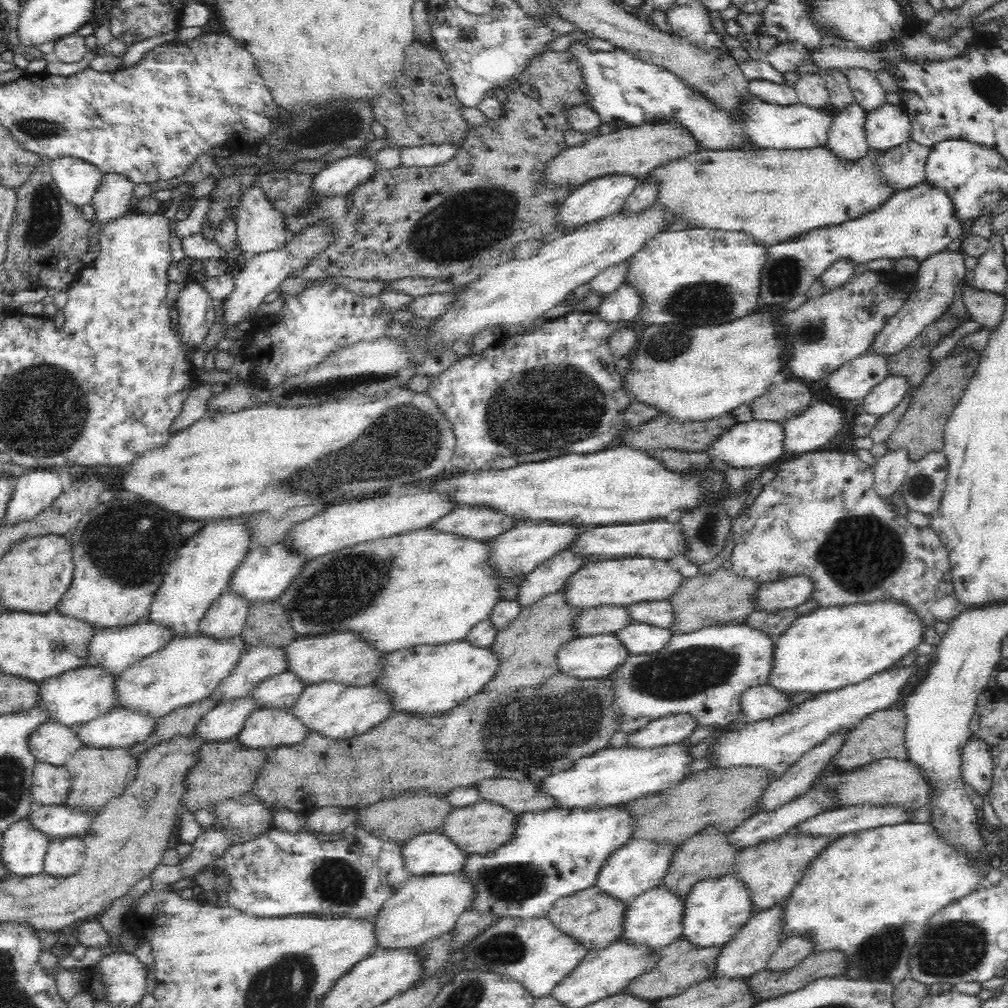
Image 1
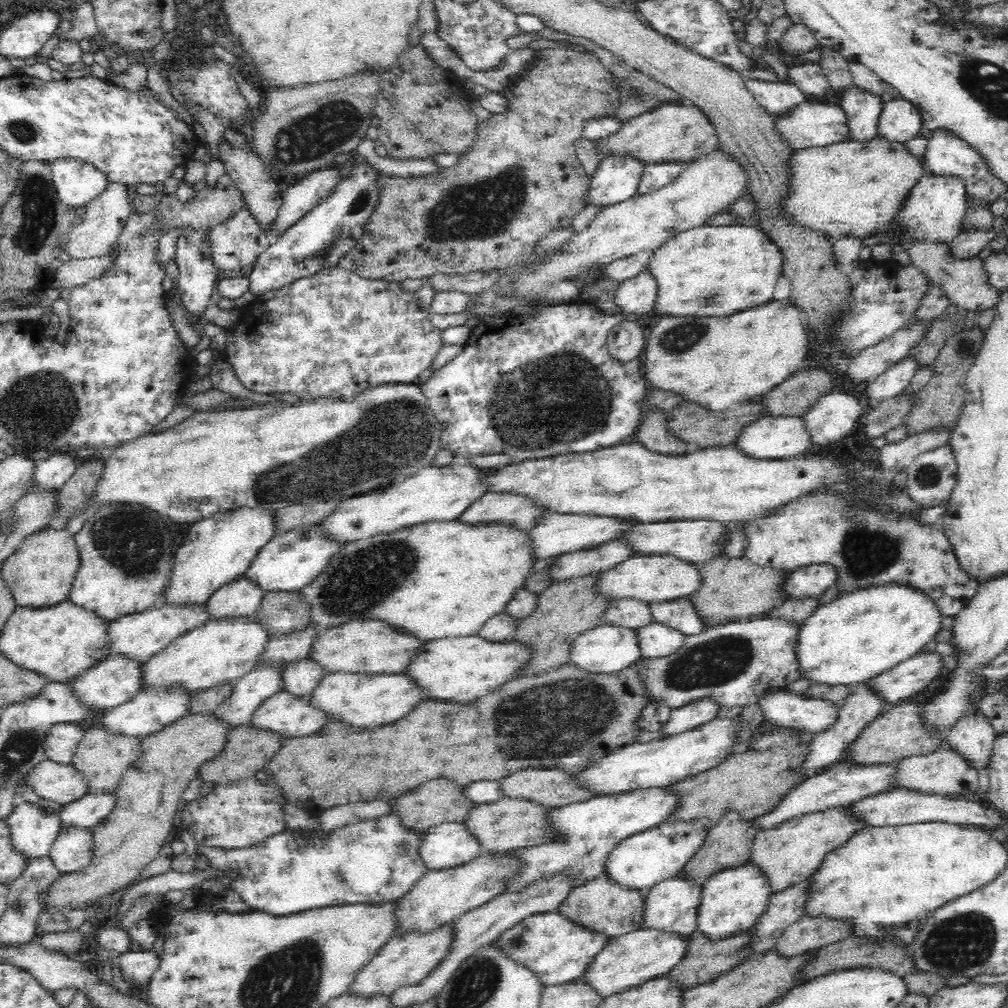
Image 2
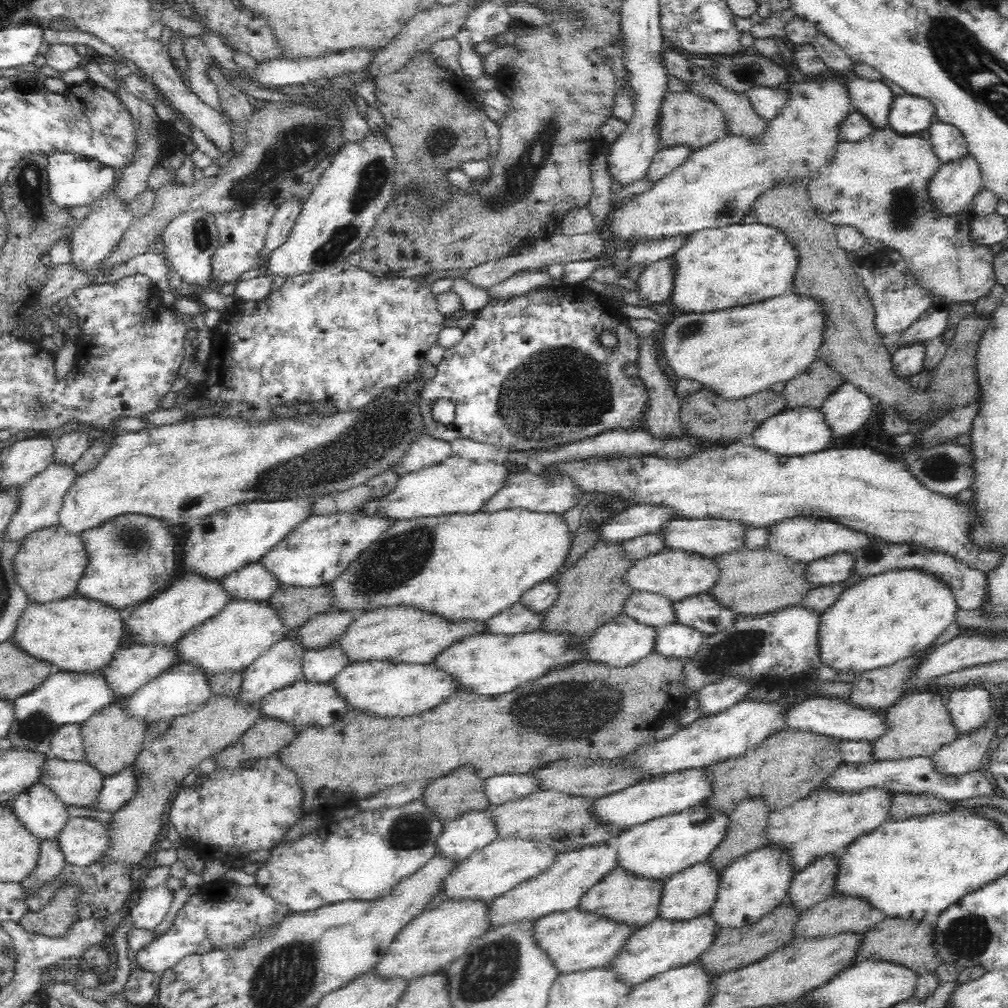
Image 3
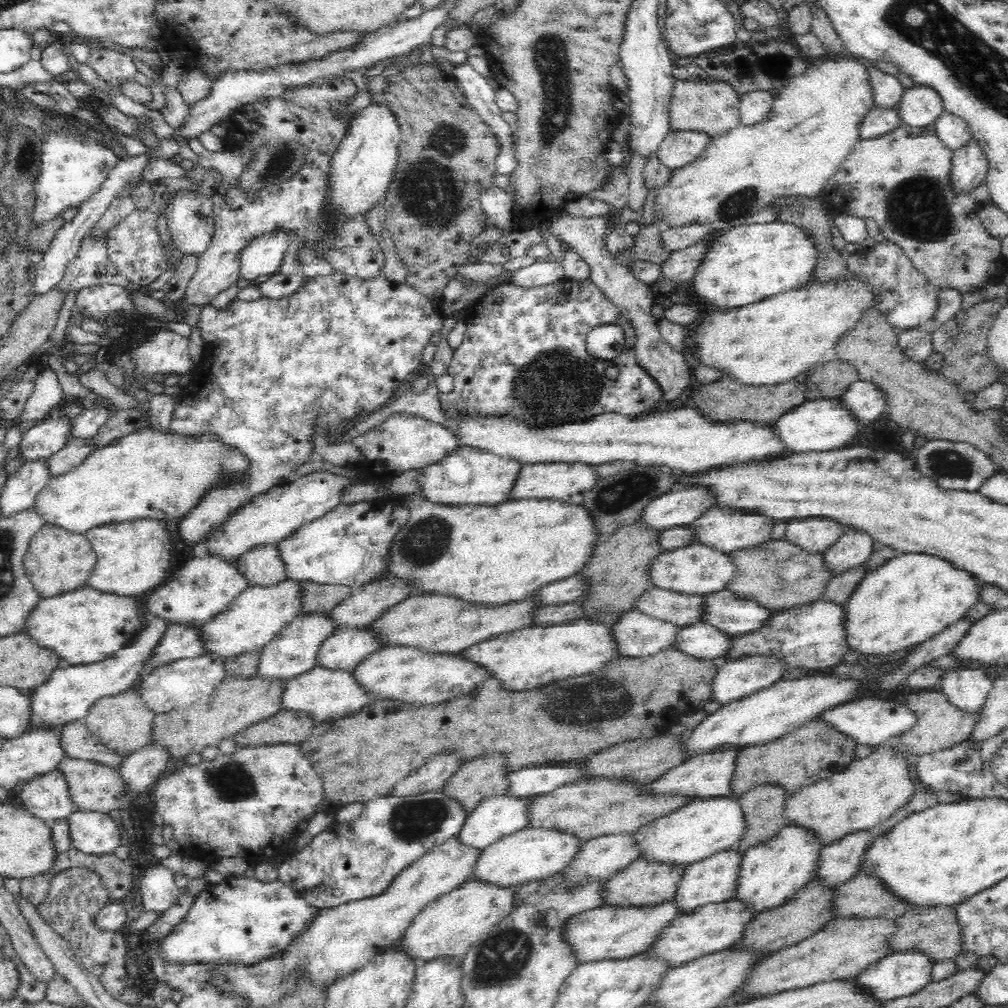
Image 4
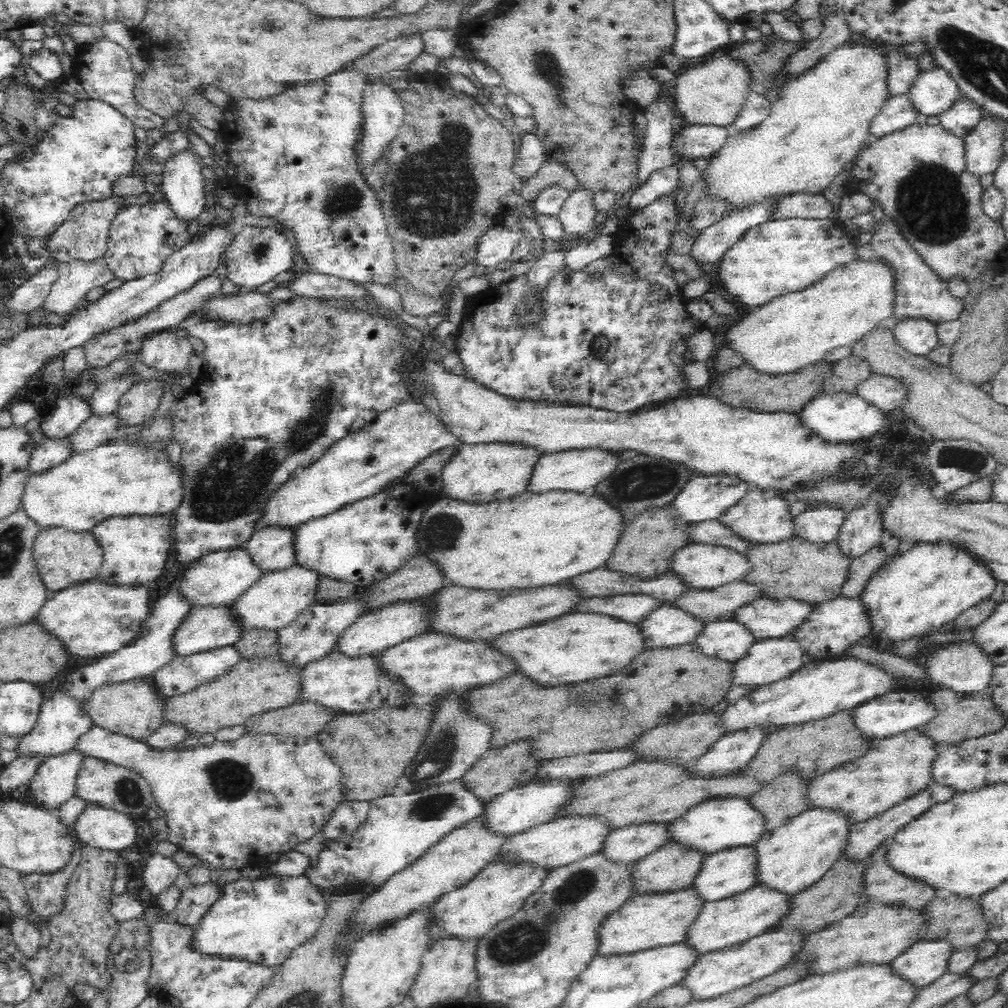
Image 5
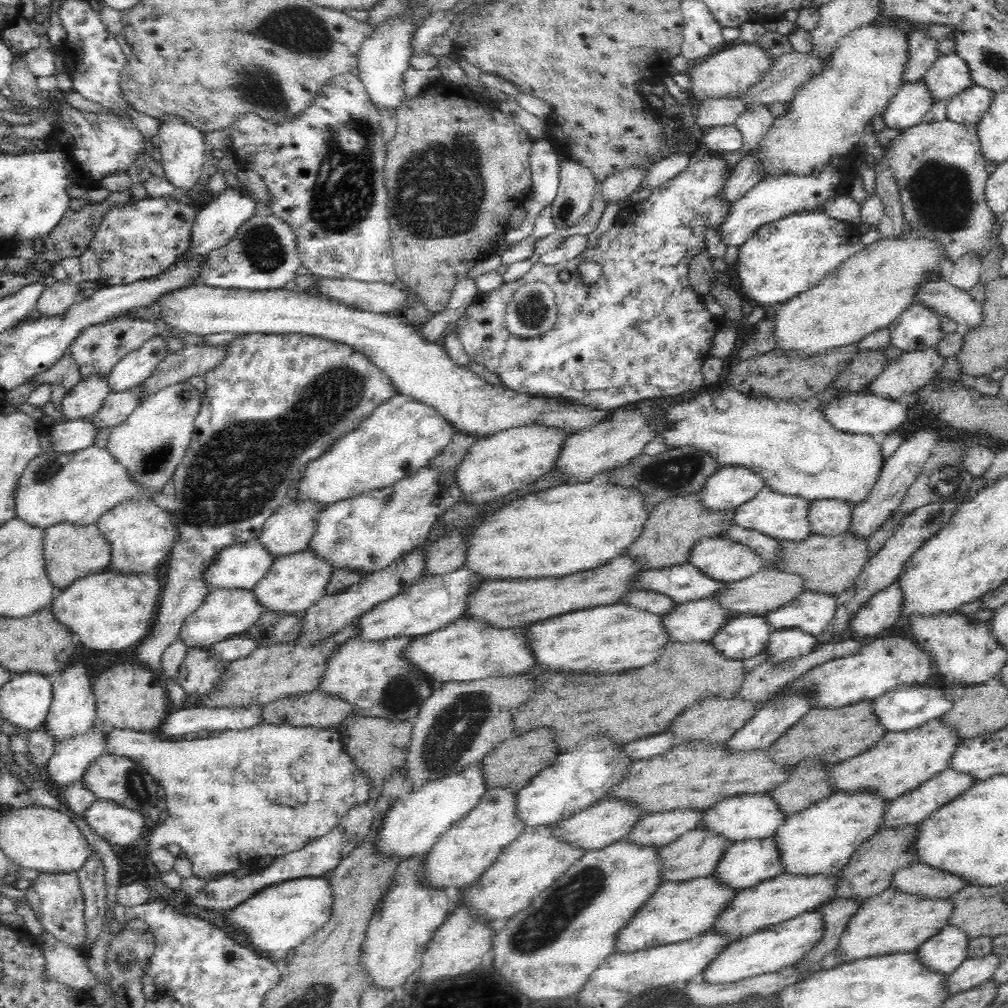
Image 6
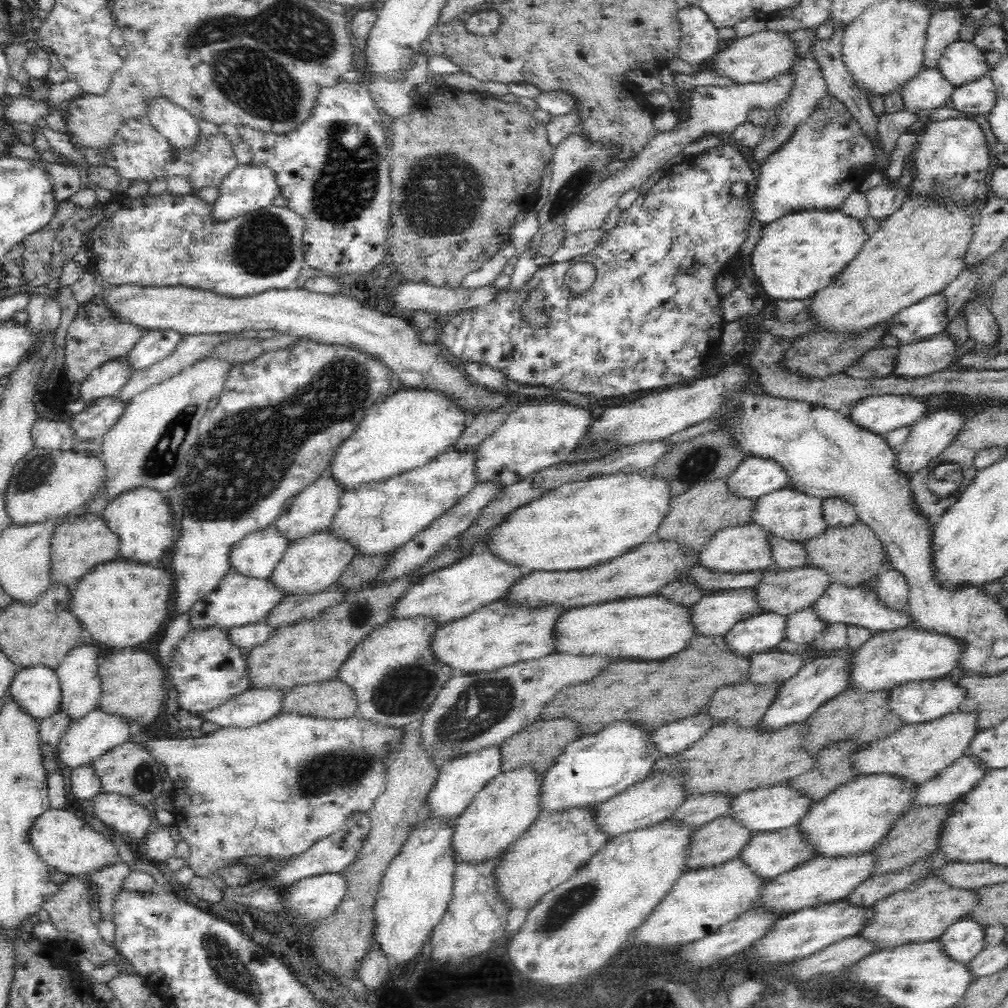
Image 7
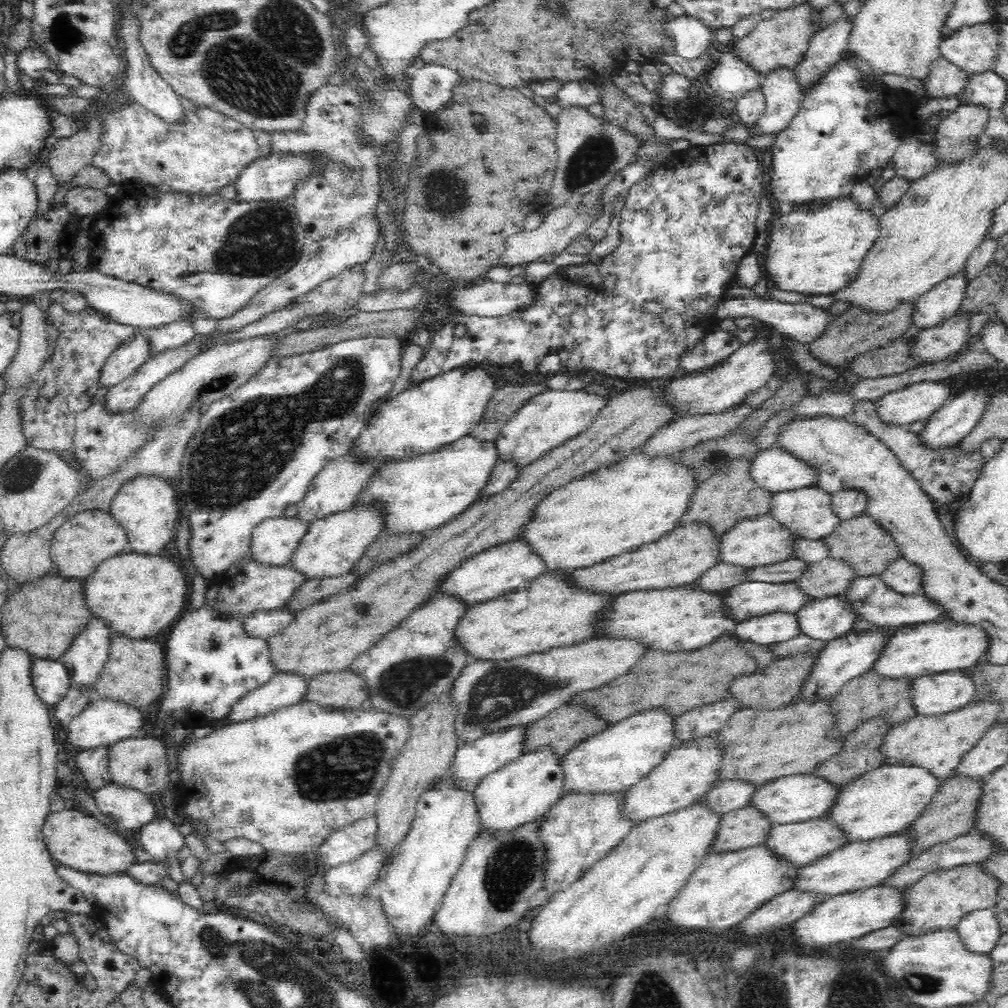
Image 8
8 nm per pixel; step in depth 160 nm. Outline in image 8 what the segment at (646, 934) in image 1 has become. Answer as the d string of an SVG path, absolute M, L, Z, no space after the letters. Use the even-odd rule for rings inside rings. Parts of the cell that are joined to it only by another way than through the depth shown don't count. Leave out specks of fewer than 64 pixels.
M828 816L813 818L806 822L773 825L771 836L764 845L768 845L780 854L780 857L790 859L794 865L806 867L819 858L834 852L850 843L847 832L842 825L832 821Z

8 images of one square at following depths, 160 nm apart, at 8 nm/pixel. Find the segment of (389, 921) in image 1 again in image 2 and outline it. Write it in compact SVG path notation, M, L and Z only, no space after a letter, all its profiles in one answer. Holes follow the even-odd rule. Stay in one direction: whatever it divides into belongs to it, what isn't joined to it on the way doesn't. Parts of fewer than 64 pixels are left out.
M482 850L477 857L446 870L427 870L411 890L400 899L396 908L398 931L429 931L452 923L465 912L474 910L490 902L492 898L507 890L508 884L524 872L524 860L518 850L493 851Z

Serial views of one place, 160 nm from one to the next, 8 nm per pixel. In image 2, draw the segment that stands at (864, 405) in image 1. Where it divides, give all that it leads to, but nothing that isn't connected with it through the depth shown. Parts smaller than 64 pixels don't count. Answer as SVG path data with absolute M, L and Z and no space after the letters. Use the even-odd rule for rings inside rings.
M906 356L893 363L882 374L867 383L867 396L872 400L873 404L882 399L896 396L907 388L918 367L918 361L912 356Z

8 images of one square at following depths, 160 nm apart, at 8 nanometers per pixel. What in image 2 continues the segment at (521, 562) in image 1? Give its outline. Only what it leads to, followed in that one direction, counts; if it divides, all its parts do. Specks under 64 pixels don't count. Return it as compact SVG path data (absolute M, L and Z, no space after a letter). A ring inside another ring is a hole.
M548 510L543 517L538 518L536 526L531 529L534 539L535 554L539 560L552 559L564 553L592 549L600 544L618 540L630 532L632 528L640 526L638 519L618 518L610 515L568 514Z

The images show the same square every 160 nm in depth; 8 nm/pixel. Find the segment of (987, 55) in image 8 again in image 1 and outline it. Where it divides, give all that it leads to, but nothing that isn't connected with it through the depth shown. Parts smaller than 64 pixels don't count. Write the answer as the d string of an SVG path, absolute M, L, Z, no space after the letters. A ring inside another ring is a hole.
M884 104L868 114L867 142L884 152L911 139L912 123L902 105Z

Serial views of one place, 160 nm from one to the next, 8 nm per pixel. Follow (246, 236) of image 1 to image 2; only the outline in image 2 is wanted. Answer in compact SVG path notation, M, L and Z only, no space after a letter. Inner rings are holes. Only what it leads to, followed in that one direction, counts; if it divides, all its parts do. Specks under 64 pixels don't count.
M222 136L216 144L216 154L218 154L218 160L222 162L226 174L230 176L232 181L236 183L238 189L242 189L244 193L244 199L249 204L249 210L255 214L257 220L260 223L260 227L265 228L267 224L272 222L278 214L278 208L280 208L281 195L278 189L277 182L269 180L263 171L262 163L260 159L250 149L242 150L235 148L226 139L226 136Z

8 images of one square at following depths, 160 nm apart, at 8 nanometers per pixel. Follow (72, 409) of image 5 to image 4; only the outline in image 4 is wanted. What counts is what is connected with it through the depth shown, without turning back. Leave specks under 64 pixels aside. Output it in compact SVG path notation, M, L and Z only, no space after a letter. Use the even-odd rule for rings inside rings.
M60 414L24 430L19 444L23 460L48 459L56 454L70 439L72 422L68 416Z

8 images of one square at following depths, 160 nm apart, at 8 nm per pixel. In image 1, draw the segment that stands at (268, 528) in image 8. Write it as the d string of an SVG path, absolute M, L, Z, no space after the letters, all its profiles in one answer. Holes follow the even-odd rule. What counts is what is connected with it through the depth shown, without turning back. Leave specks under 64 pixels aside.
M146 619L137 624L118 626L118 628L97 627L88 646L88 649L90 649L90 654L88 654L89 663L102 665L118 676L126 668L130 668L132 664L140 662L143 658L166 646L174 637L176 637L174 628Z

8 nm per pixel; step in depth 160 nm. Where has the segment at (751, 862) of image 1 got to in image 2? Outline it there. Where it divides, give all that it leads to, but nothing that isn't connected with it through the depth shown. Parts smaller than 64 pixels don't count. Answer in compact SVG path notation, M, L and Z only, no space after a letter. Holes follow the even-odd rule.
M851 805L828 807L823 811L793 816L775 827L760 829L752 842L750 859L762 867L770 879L772 893L776 893L806 881L820 868L828 853L848 842L859 830L866 827L866 819L852 810Z

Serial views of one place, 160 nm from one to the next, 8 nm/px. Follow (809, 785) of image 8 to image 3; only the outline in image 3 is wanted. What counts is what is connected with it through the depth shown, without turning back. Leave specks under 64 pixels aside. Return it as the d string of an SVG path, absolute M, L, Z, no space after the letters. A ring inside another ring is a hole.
M704 802L680 812L654 817L646 822L628 827L615 841L618 844L618 866L644 877L668 879L673 874L682 872L696 863L704 862L710 857L710 854L728 835L728 816L727 811L716 809L714 805Z

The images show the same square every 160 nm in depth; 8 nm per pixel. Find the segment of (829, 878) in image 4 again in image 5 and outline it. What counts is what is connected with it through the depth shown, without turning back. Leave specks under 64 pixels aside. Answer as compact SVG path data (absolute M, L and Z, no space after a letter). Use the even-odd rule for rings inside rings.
M932 781L928 786L925 786L918 794L912 795L910 798L905 798L903 801L896 803L892 808L884 810L884 812L875 814L868 820L859 822L852 826L850 839L848 839L847 850L844 850L844 855L848 858L856 858L856 860L865 859L870 856L882 842L891 841L897 832L910 824L916 818L920 818L929 808L948 802L956 794L956 787L944 785Z

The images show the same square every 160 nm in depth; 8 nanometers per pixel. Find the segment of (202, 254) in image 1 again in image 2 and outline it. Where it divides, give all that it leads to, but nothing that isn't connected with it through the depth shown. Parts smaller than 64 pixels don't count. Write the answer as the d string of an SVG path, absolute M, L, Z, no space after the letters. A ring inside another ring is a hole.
M244 208L232 218L217 224L208 231L208 239L212 241L212 258L219 272L240 272L245 270L252 272L256 260L272 243L273 239L260 223L255 214L249 208Z

